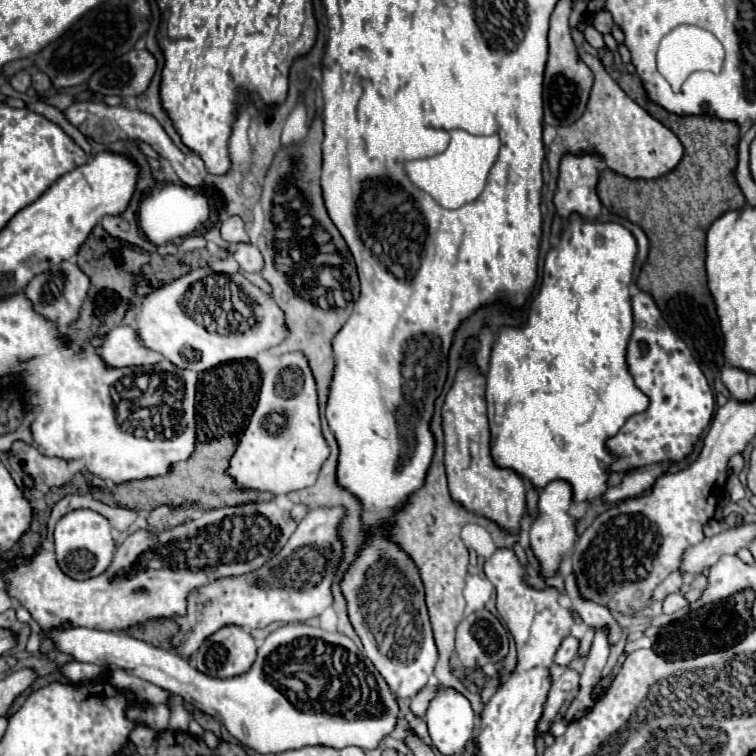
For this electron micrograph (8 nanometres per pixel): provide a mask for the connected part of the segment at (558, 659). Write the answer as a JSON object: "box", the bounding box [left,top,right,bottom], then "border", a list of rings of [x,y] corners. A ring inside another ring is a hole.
{"box":[554,635,580,667],"border":[[[568,635],[568,637],[562,641],[560,649],[556,651],[554,663],[556,663],[556,665],[560,665],[560,667],[566,667],[566,665],[576,657],[576,653],[578,653],[578,645],[580,645],[580,641],[578,641],[576,637]]]}

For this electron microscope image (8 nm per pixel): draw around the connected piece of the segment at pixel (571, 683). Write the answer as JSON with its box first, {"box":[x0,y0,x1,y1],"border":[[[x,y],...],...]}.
{"box":[536,669,580,737],"border":[[[564,669],[564,671],[560,671],[556,675],[556,679],[552,681],[548,699],[544,703],[542,717],[540,717],[538,725],[536,725],[536,737],[542,737],[542,735],[548,733],[548,727],[550,727],[552,719],[556,717],[556,713],[560,711],[562,703],[568,699],[568,695],[572,691],[578,689],[578,681],[580,681],[580,675],[574,669]]]}

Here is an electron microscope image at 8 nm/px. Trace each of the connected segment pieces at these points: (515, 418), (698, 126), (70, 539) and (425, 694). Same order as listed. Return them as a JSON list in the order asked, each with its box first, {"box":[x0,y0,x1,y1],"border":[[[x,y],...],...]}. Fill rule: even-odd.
[{"box":[486,213,648,501],"border":[[[572,213],[560,243],[546,255],[542,285],[530,303],[526,323],[522,327],[502,327],[498,341],[492,345],[486,401],[496,465],[514,469],[534,487],[554,479],[570,481],[574,485],[574,501],[594,499],[606,491],[608,467],[614,457],[604,443],[618,433],[628,417],[648,407],[648,397],[634,385],[626,369],[626,345],[632,333],[628,287],[636,253],[636,239],[624,225],[588,221]]]},{"box":[598,73,746,385],"border":[[[624,73],[618,85],[628,97],[632,97],[640,107],[644,107],[652,117],[672,129],[682,141],[686,155],[668,175],[642,181],[628,179],[604,169],[598,181],[600,201],[616,215],[630,219],[640,225],[650,239],[650,253],[638,285],[646,289],[656,305],[662,309],[668,325],[690,345],[694,359],[708,377],[710,385],[718,379],[724,361],[724,337],[720,331],[716,305],[706,281],[706,231],[722,213],[730,209],[740,209],[746,203],[744,193],[736,183],[736,163],[738,163],[738,141],[740,127],[734,121],[722,121],[710,115],[698,117],[678,117],[664,107],[652,103],[642,87],[638,75]],[[700,275],[700,283],[698,283]]]},{"box":[54,509,116,579],"border":[[[76,509],[70,511],[66,517],[62,517],[56,525],[54,541],[56,541],[58,565],[72,579],[90,579],[104,573],[112,563],[116,551],[110,521],[90,509]]]},{"box":[410,683,440,717],"border":[[[436,683],[436,685],[428,685],[428,687],[424,687],[424,689],[410,701],[410,709],[412,709],[418,717],[424,717],[424,715],[426,715],[426,709],[428,709],[428,703],[436,697],[438,689],[440,689],[438,683]]]}]

